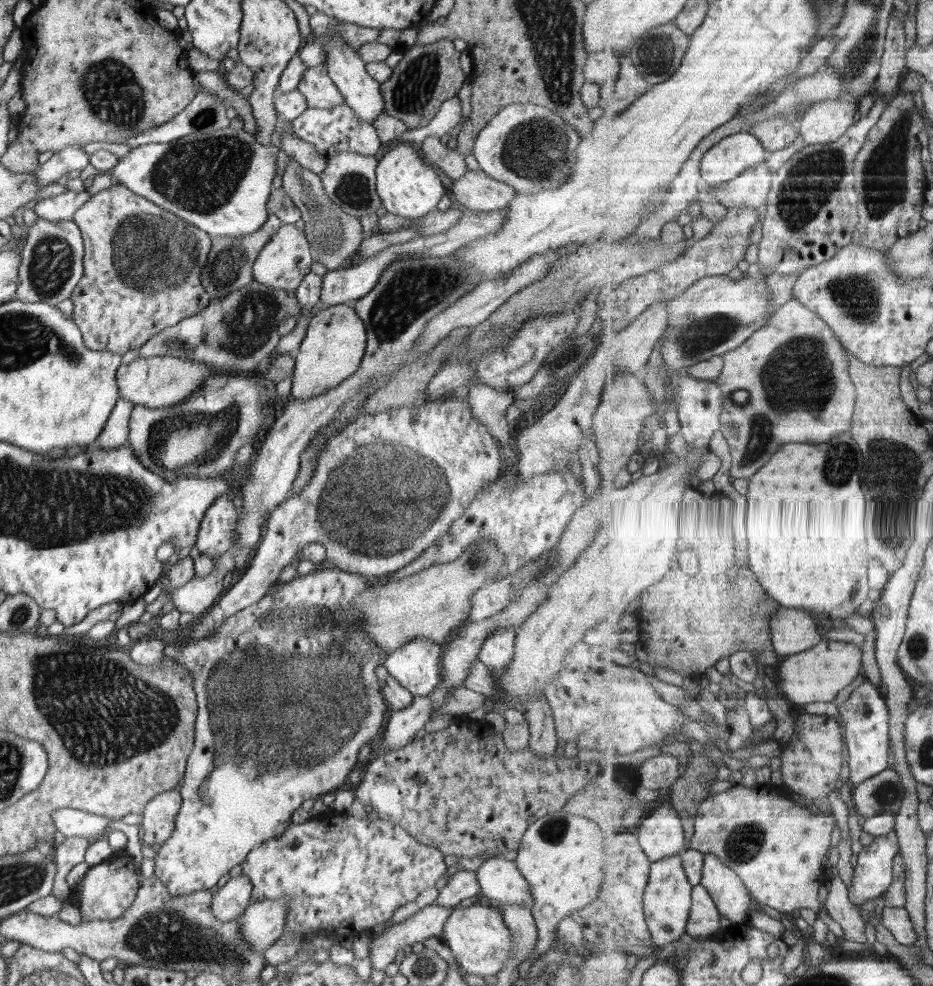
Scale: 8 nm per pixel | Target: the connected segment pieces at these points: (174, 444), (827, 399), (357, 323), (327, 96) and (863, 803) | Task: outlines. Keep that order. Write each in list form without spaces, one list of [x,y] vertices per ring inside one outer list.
[[[217,372],[214,373],[213,375],[210,375],[205,382],[205,385],[201,386],[201,389],[195,390],[186,400],[183,400],[181,403],[169,406],[169,407],[162,407],[162,408],[157,408],[157,409],[151,409],[150,407],[145,407],[142,405],[135,405],[135,407],[132,409],[132,412],[130,413],[130,430],[129,430],[129,436],[128,436],[128,440],[127,440],[127,444],[129,444],[131,446],[133,455],[148,469],[148,470],[152,470],[154,474],[157,474],[160,478],[164,478],[167,481],[174,481],[175,479],[180,479],[180,478],[186,478],[187,476],[189,476],[190,474],[193,474],[193,476],[199,476],[200,478],[216,478],[218,476],[223,477],[225,475],[228,475],[233,464],[234,464],[234,458],[236,458],[236,452],[238,452],[238,450],[240,450],[240,448],[242,448],[242,446],[244,446],[244,444],[248,444],[248,442],[254,442],[254,437],[256,437],[256,435],[258,435],[258,433],[260,433],[260,431],[264,431],[264,429],[267,429],[265,431],[268,432],[270,426],[272,426],[272,423],[275,421],[276,419],[276,415],[278,413],[278,411],[280,411],[280,409],[278,408],[278,400],[276,400],[275,398],[275,386],[271,385],[267,387],[267,384],[264,381],[260,381],[258,380],[258,378],[254,375],[254,374],[249,374],[248,376],[246,376],[246,374],[243,373],[232,373],[232,374],[225,374],[224,372]]]
[[[800,300],[782,306],[766,328],[758,330],[748,342],[730,351],[725,358],[726,369],[716,381],[725,394],[722,431],[732,450],[734,477],[750,480],[782,450],[784,442],[828,442],[834,436],[854,429],[859,396],[852,377],[849,351],[833,327]]]
[[[340,304],[327,307],[320,311],[320,313],[316,313],[315,316],[310,319],[306,337],[299,346],[299,352],[294,354],[295,368],[292,374],[292,399],[307,399],[318,396],[338,386],[338,384],[345,381],[351,374],[358,372],[358,370],[360,370],[360,364],[364,359],[366,345],[366,328],[362,320],[357,316],[355,308],[350,308],[350,306],[346,306],[346,304]]]
[[[325,64],[308,67],[303,73],[304,76],[296,90],[306,98],[307,108],[330,109],[345,104],[338,87],[328,76]]]
[[[895,769],[886,770],[864,784],[853,787],[853,793],[861,815],[868,818],[882,814],[898,816],[906,796],[904,776]]]

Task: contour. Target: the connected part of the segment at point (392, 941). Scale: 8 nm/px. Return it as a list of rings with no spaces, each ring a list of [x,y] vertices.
[[[426,905],[404,922],[384,929],[382,934],[372,935],[368,953],[371,968],[386,970],[392,962],[400,959],[406,946],[423,943],[432,936],[440,937],[454,910],[452,906]]]

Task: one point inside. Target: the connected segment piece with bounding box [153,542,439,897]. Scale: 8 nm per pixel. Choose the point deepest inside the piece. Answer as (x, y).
(272, 688)

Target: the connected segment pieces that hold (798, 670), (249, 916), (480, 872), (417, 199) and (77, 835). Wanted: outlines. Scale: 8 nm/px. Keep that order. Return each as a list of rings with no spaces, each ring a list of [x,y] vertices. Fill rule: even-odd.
[[[826,638],[813,649],[785,658],[778,669],[782,677],[778,686],[799,709],[810,702],[834,702],[844,688],[860,678],[864,668],[864,653],[865,649],[859,644],[850,641],[830,642]]]
[[[286,897],[251,902],[238,919],[243,939],[256,950],[264,951],[274,944],[285,931],[288,915],[286,903]]]
[[[492,857],[483,862],[475,873],[482,901],[496,900],[501,907],[520,905],[533,912],[530,885],[515,861]]]
[[[399,143],[377,162],[375,170],[377,195],[381,198],[384,212],[412,219],[425,217],[444,196],[444,186],[435,167],[424,162],[418,144]]]
[[[66,807],[52,812],[54,827],[64,837],[72,839],[86,839],[92,842],[102,839],[107,836],[108,831],[105,831],[105,828],[111,821],[104,815],[74,810],[74,807]]]

